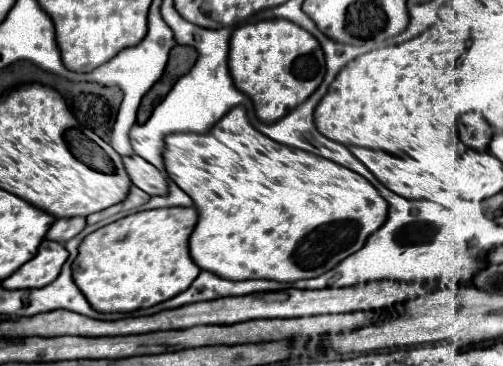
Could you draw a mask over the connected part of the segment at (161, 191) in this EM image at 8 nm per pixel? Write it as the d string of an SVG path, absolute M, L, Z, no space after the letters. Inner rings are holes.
M137 155L125 157L123 165L125 165L133 185L143 189L145 193L149 193L149 195L165 195L167 193L165 177L153 165L149 165L149 161L145 161L143 157L137 157Z

